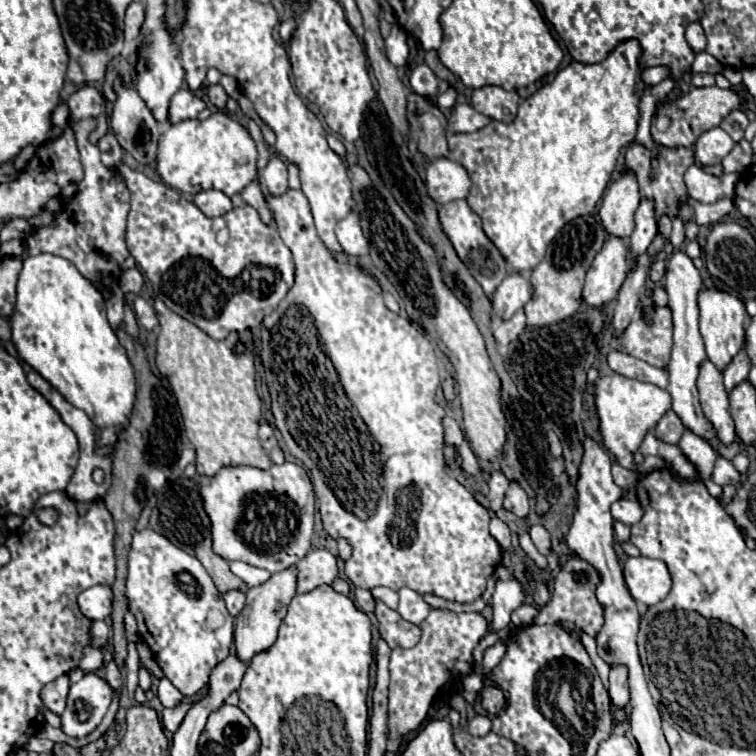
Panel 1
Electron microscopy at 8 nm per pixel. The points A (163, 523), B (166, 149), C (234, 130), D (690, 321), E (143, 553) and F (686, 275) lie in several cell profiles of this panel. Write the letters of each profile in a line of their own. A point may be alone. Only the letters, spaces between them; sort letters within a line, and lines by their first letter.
A
B C
D F
E

